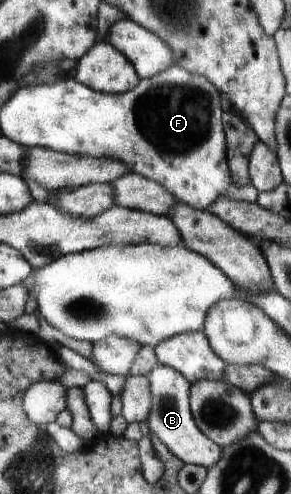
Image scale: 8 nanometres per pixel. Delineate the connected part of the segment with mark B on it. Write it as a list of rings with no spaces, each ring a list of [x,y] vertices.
[[[159,365],[149,376],[153,391],[153,410],[147,421],[152,428],[152,436],[159,437],[172,451],[181,457],[186,464],[201,465],[203,470],[215,467],[222,458],[222,448],[216,441],[209,440],[197,424],[196,415],[192,409],[192,383],[177,368]]]

